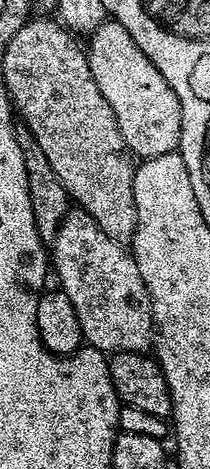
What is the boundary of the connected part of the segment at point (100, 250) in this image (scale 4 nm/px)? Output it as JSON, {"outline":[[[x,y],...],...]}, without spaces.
{"outline":[[[73,207],[58,226],[58,234],[50,241],[50,264],[54,276],[60,279],[59,287],[74,305],[74,314],[78,314],[78,326],[85,341],[99,352],[141,352],[147,353],[154,344],[154,325],[152,322],[152,303],[138,274],[136,260],[131,251],[121,241],[110,238],[94,218],[82,208]]]}

